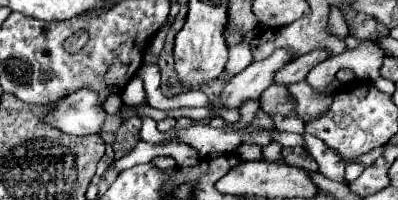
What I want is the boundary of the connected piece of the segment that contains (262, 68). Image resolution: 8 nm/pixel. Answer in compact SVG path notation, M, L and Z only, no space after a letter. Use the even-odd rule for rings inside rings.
M276 50L268 60L252 62L248 68L228 80L228 84L220 92L220 102L216 106L236 110L248 100L260 102L262 92L272 84L274 74L290 60L292 58L288 50Z

